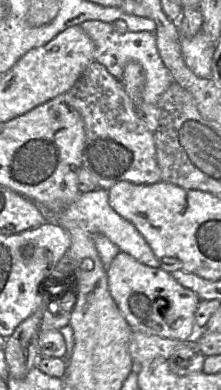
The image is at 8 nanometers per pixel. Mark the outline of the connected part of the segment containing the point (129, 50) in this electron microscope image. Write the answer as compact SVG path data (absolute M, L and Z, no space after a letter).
M87 20L80 26L94 43L95 61L104 65L108 72L119 81L123 77L124 67L128 62L137 62L142 66L145 72L145 85L142 91L143 102L157 105L159 98L175 81L160 57L156 31L126 31L122 33L115 30L111 23L100 20Z

